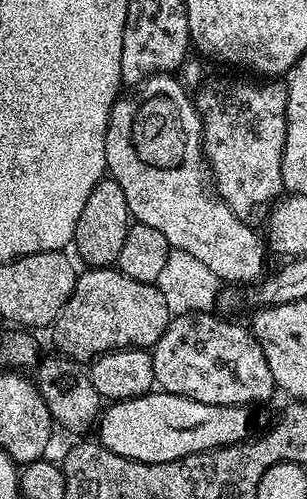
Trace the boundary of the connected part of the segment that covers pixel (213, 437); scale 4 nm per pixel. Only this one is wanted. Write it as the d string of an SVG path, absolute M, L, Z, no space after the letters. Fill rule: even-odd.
M149 392L105 405L98 419L98 441L123 458L162 464L245 441L249 437L248 413L247 406L215 406L177 394Z

